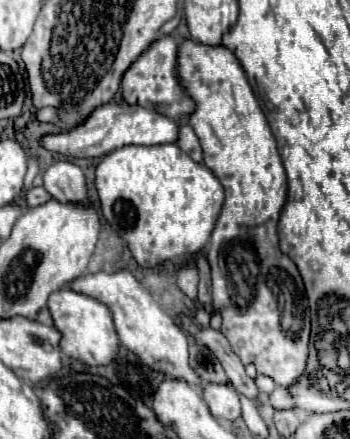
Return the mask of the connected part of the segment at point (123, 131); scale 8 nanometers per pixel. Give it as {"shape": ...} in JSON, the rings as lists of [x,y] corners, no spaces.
{"shape":[[[110,102],[90,112],[90,116],[82,124],[78,124],[78,128],[70,128],[66,132],[56,132],[56,134],[44,134],[40,142],[46,150],[64,154],[66,158],[94,158],[94,156],[106,156],[108,152],[128,144],[154,146],[154,144],[176,142],[178,126],[180,126],[178,122],[172,122],[166,116],[156,114],[154,110]]]}

